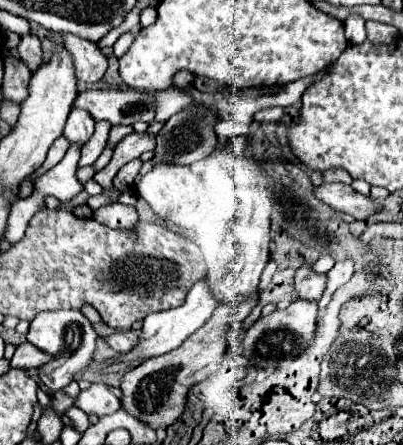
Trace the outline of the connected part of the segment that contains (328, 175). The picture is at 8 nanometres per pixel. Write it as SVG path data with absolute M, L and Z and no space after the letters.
M329 168L323 172L323 180L325 182L345 182L345 184L351 184L351 176L347 176L347 172L343 168Z

